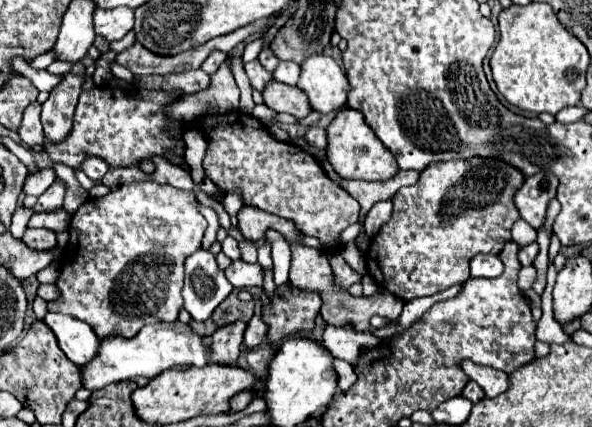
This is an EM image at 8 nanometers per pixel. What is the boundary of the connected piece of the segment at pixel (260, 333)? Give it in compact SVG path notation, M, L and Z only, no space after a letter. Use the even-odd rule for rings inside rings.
M259 300L255 304L253 319L249 321L247 325L247 331L245 331L245 347L247 349L255 349L257 345L261 345L265 339L267 339L267 331L269 331L269 325L263 321L262 302Z

